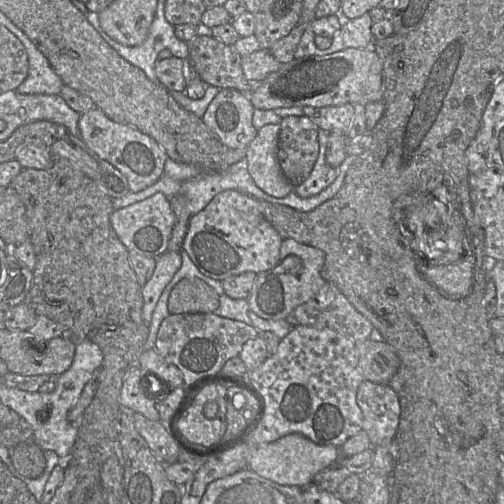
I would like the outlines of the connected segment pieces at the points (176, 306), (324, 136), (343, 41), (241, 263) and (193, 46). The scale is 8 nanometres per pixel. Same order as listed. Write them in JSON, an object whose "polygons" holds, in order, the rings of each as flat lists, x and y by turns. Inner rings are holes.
{"polygons":[[[184,277,173,287,168,299,170,314,213,313,219,306,218,293,197,277]],[[319,129,319,156,308,176,299,186,294,187,294,190,300,197,312,197,320,193,328,187,337,177,337,168,332,167,326,160,326,149,328,142,328,133,323,129]],[[369,12,358,18,350,19,332,36,330,47,321,49,321,56,347,48,370,49,373,45,371,26,372,20]],[[227,189,191,216,181,249,187,252,201,273,222,281,244,272,259,273,274,268,280,263,282,240,260,211,258,199]],[[209,31,200,32,189,43,188,68,194,76,206,85,248,94,252,84,243,74,241,59,232,46,213,38]]]}

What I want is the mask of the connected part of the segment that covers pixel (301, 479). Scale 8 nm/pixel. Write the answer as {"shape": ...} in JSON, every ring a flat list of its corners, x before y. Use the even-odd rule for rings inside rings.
{"shape":[[299,433,287,434,273,442,253,448,247,466,259,476,284,486,314,485,313,477,331,465,339,464,339,447,319,445]]}

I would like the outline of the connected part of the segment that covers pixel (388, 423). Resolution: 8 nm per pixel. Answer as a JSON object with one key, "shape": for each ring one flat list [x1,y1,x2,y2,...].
{"shape":[[364,379,358,387,356,402,363,414,364,430,371,448,391,442,400,419,400,403,388,384,377,384]]}

